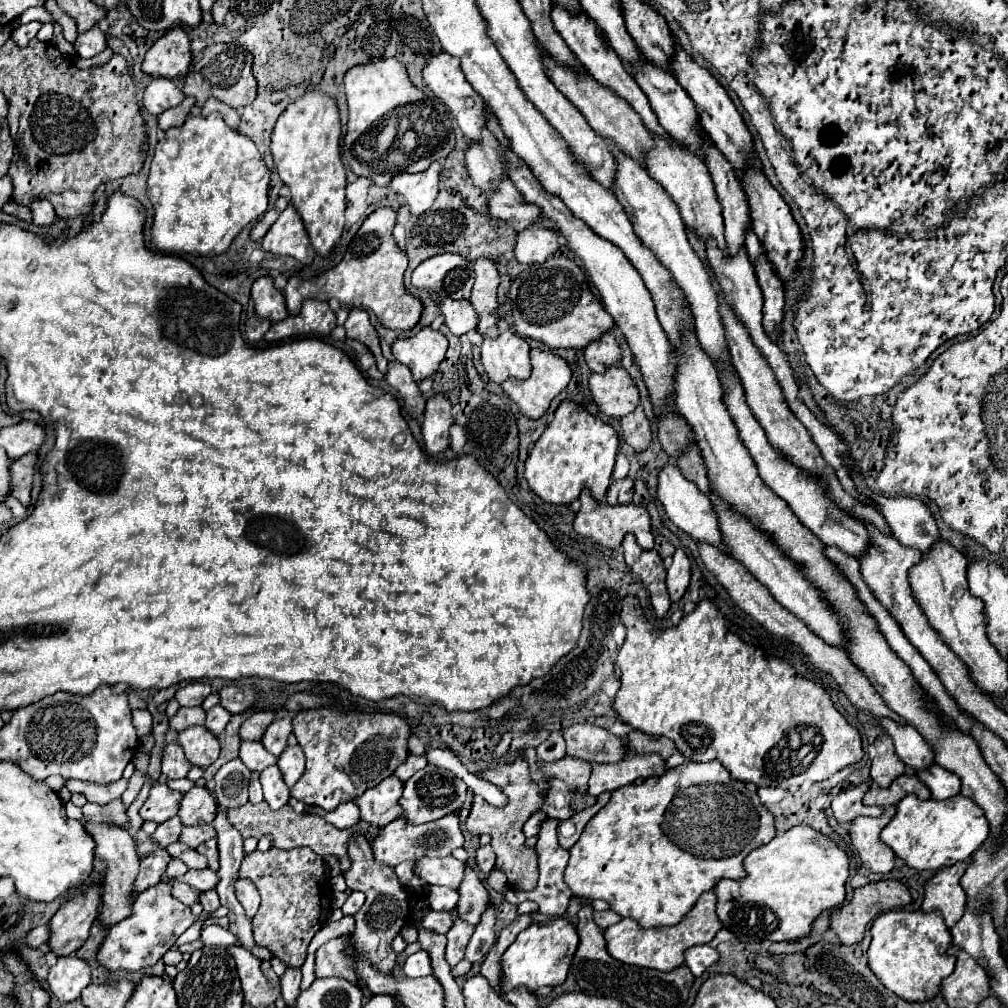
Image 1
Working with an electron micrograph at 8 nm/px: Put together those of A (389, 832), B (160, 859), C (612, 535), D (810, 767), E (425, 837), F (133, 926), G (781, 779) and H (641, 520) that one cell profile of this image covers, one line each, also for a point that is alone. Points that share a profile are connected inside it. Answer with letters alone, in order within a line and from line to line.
A E
B
C H
D G
F

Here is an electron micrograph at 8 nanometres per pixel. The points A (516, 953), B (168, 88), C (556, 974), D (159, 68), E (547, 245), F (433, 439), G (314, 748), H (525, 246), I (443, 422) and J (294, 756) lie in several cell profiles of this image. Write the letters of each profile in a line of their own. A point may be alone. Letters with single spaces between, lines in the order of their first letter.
A C
B
D
E H
F I
G
J

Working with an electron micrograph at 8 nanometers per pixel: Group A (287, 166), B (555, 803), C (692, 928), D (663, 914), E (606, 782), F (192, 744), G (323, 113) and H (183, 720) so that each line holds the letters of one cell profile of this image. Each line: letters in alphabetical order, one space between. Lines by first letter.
A G
B
C
D
E
F
H

